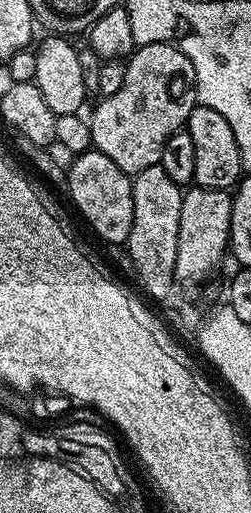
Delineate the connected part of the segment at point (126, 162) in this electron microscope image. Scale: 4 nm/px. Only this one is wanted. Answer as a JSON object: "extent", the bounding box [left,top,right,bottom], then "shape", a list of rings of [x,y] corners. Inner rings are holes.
{"extent":[88,41,198,175],"shape":[[[161,41],[139,45],[130,54],[125,67],[121,86],[114,95],[102,97],[98,101],[99,105],[95,107],[94,114],[89,114],[88,120],[91,146],[108,155],[108,159],[112,159],[120,171],[133,175],[161,162],[164,143],[168,143],[168,139],[172,139],[172,135],[176,135],[185,126],[188,115],[198,104],[198,92],[192,59],[188,59],[188,55],[184,55],[177,44]]]}

